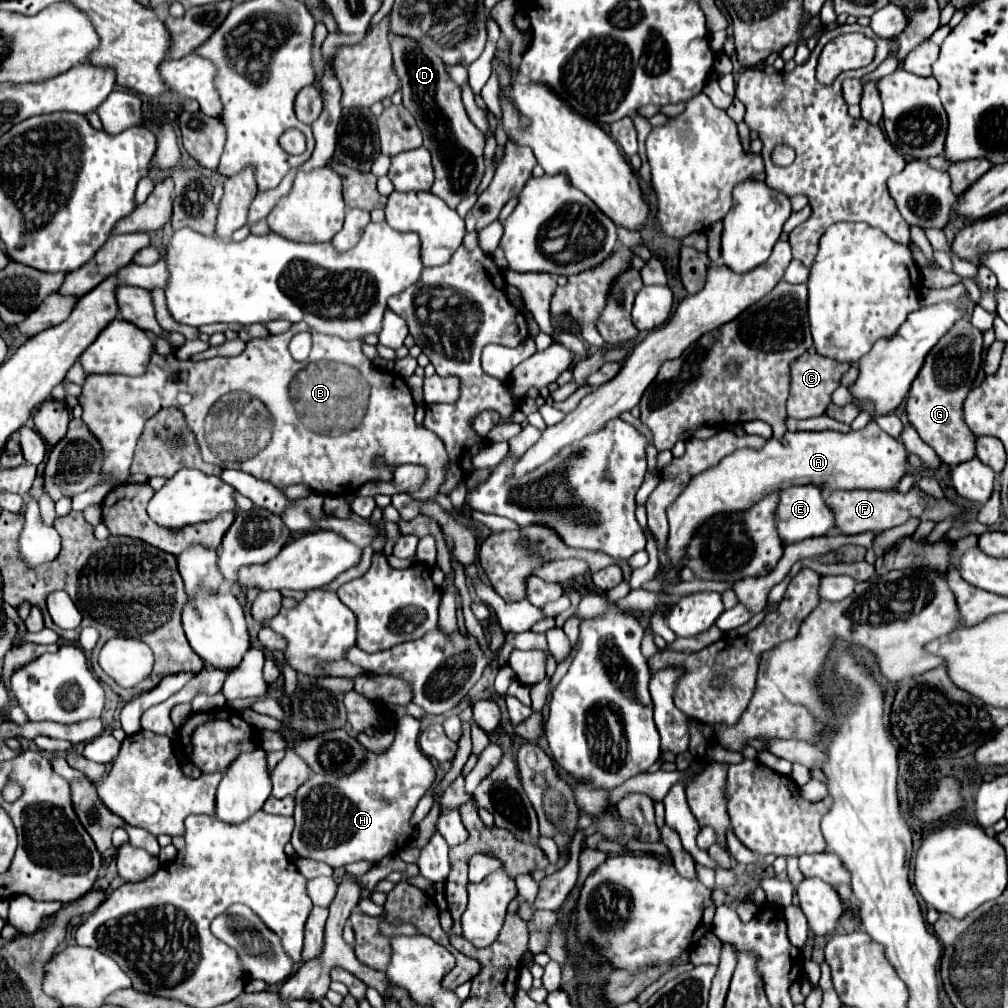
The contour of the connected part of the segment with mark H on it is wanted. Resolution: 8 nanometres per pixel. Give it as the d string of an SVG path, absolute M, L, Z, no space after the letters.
M403 717L397 721L397 735L389 749L383 753L367 751L359 767L343 777L333 775L311 775L305 785L301 785L295 793L295 829L291 837L291 845L299 857L323 861L331 867L343 867L347 863L355 861L369 861L379 863L387 855L395 855L401 851L415 831L411 825L411 815L419 803L419 799L425 795L427 789L435 783L435 769L427 755L419 749L419 729L421 723L413 717Z

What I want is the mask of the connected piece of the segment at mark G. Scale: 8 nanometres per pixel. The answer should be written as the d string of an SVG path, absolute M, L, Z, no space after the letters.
M967 319L957 321L955 329L927 355L919 377L913 381L907 399L907 419L919 437L939 455L943 463L955 467L975 457L975 435L963 423L961 403L971 391L971 383L983 361L983 335Z

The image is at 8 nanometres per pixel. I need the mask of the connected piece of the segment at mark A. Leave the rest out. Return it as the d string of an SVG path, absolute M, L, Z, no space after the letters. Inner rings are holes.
M875 421L861 431L797 431L781 439L771 437L763 449L737 449L723 457L711 469L689 481L685 491L667 509L671 557L679 557L691 539L691 533L711 515L745 511L761 501L767 493L783 491L793 485L819 483L827 491L833 489L893 489L905 475L907 449L901 441L889 437Z

